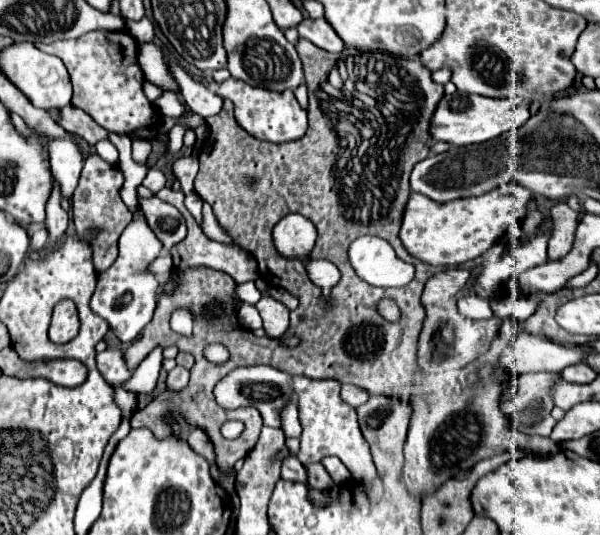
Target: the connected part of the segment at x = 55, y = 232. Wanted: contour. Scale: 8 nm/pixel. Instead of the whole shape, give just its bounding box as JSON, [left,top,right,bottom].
[45,183,69,241]

